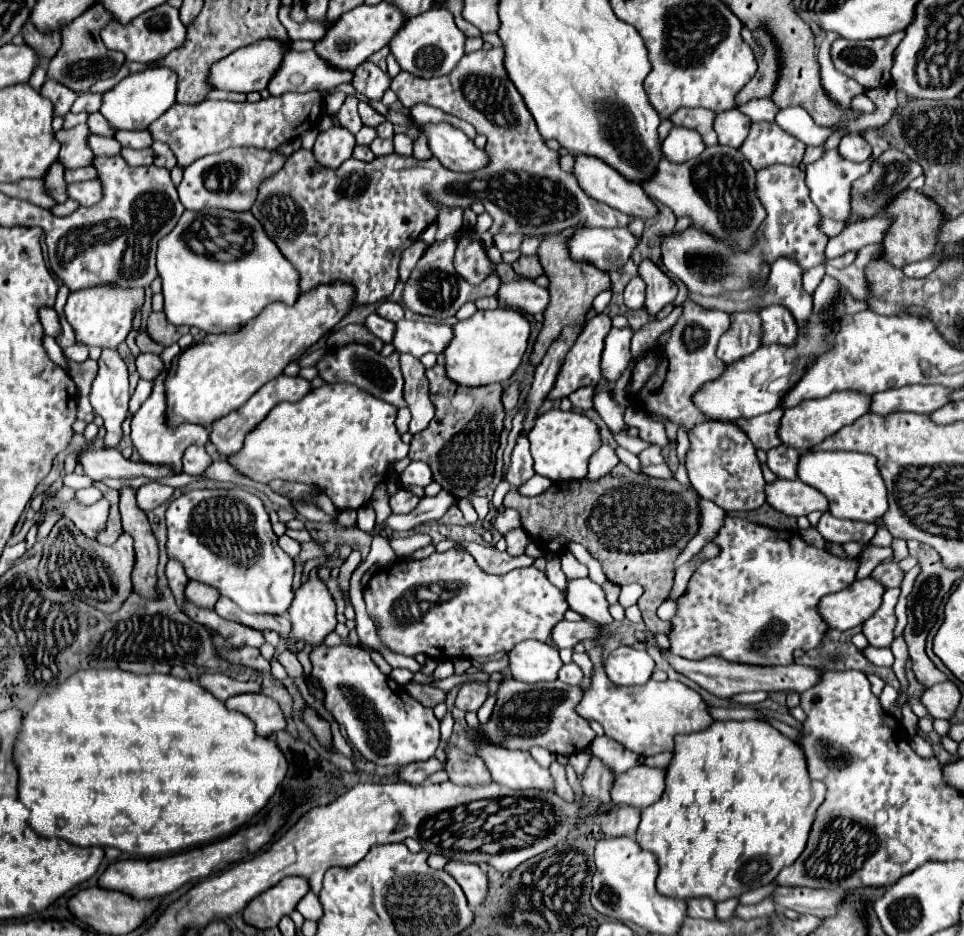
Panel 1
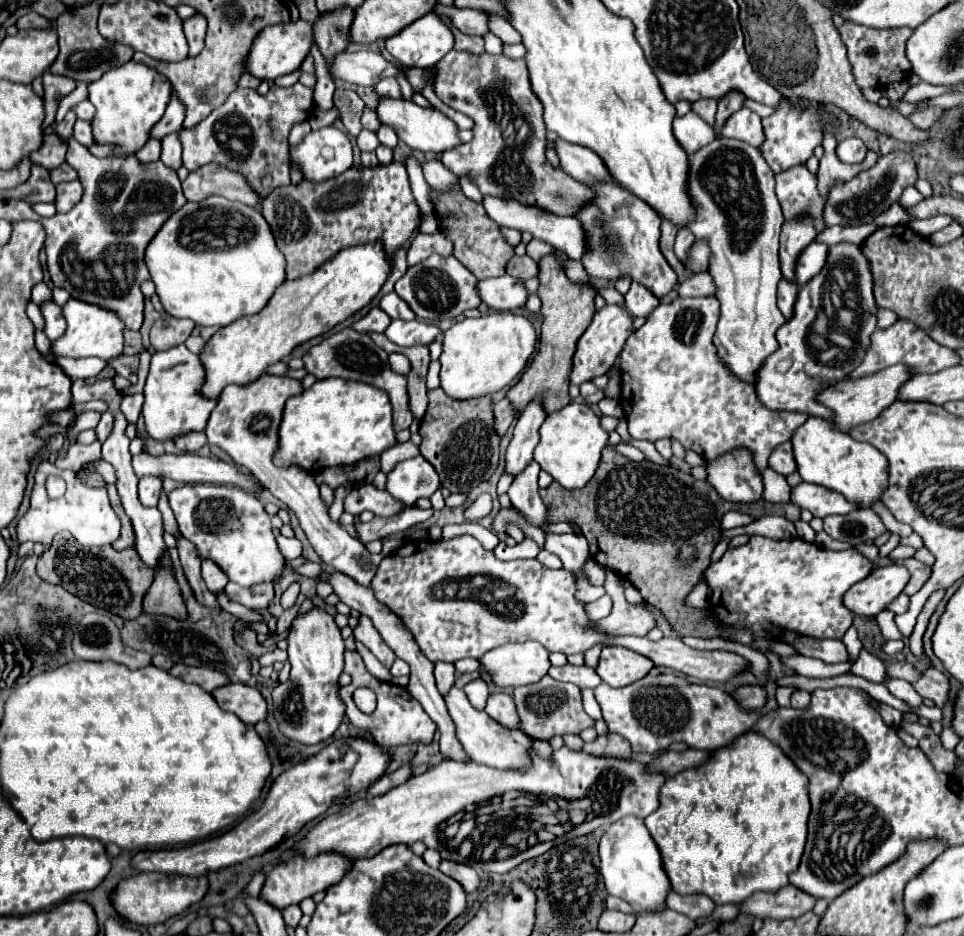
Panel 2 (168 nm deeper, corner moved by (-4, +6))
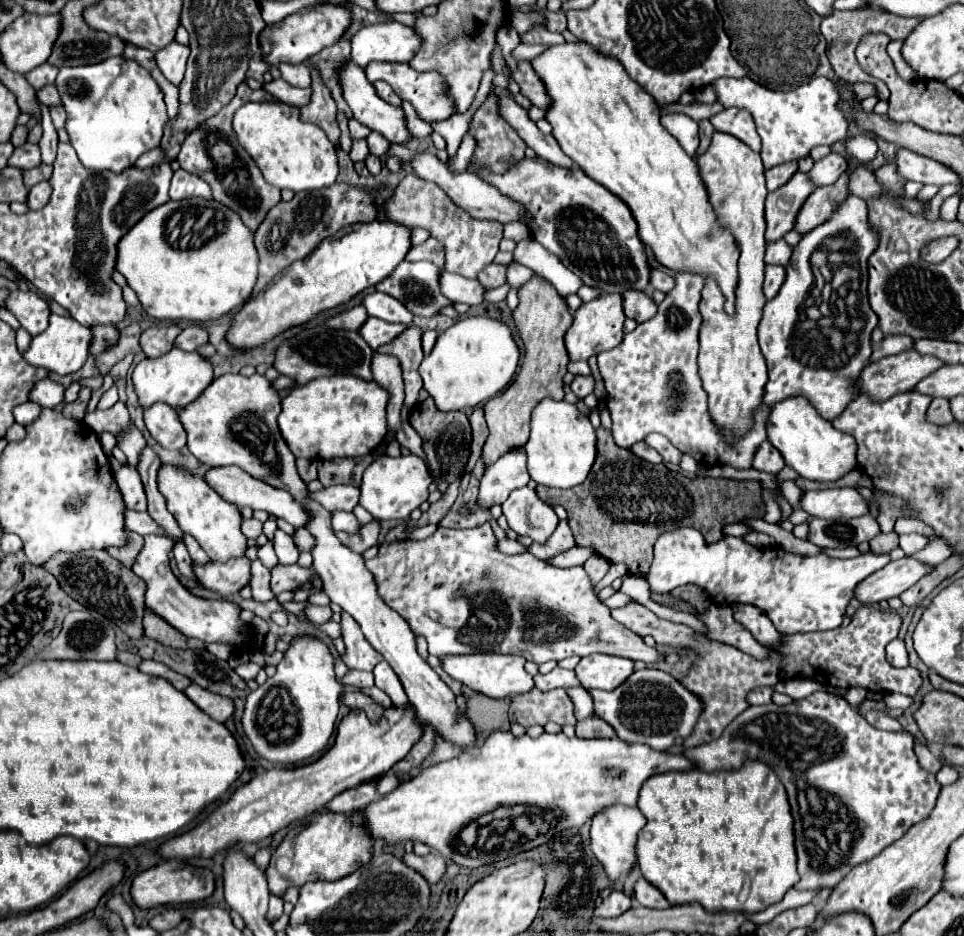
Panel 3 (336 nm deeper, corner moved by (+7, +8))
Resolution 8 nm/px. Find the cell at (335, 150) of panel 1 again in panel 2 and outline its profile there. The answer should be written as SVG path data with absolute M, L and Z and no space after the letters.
M335 126L309 132L299 146L289 148L289 154L293 162L301 164L303 176L313 182L339 176L353 164L351 142Z

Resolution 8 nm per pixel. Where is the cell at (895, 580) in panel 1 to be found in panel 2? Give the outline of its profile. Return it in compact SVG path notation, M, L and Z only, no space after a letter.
M915 558L895 560L895 564L903 564L903 566L909 570L909 574L911 574L909 582L905 584L905 594L909 594L909 596L913 596L913 594L927 582L927 578L931 576L931 568L925 566L925 564L921 564L921 562L915 560Z

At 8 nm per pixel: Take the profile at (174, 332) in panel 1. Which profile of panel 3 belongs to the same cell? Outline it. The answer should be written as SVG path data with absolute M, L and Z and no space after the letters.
M152 326L140 338L142 350L146 352L148 358L158 358L172 350L174 338L178 334L180 334L178 326Z

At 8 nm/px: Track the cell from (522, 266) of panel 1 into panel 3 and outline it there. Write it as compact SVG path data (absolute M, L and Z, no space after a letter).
M492 262L488 268L484 268L484 272L478 274L478 280L484 286L484 290L492 290L504 284L504 272L506 272L506 266Z

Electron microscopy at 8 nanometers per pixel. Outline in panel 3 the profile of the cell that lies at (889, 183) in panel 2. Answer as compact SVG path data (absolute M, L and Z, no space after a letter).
M844 174L830 188L814 190L802 204L794 222L794 230L798 234L806 234L808 230L816 228L824 220L828 220L828 216L846 200L846 196L848 196L848 174Z

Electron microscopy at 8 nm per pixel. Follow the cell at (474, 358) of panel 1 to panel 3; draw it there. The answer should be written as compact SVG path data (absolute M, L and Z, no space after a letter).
M464 318L438 336L434 350L420 364L420 376L424 380L424 390L432 396L438 410L442 410L442 412L466 410L466 408L474 408L480 402L490 400L492 396L502 392L516 372L518 358L520 358L518 346L506 324L492 320L492 318Z

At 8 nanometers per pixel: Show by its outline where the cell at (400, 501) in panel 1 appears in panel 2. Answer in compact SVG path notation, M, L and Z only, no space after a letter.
M373 484L353 488L345 498L345 512L349 514L361 514L363 510L371 510L377 516L393 516L399 514L403 508L405 504L401 500L393 498L385 490L377 490Z

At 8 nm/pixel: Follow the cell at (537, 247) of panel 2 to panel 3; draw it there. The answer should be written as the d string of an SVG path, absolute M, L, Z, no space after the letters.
M532 238L518 242L518 246L514 250L514 260L532 268L542 278L546 278L562 298L576 294L578 288L582 286L582 280L572 270L564 268L560 264L560 260L556 260L556 256L552 256L548 250L544 250L544 246L536 244L536 240L532 240Z

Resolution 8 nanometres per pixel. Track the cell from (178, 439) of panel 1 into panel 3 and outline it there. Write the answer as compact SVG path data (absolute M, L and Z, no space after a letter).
M174 348L160 358L142 360L134 368L132 380L134 380L134 388L142 408L148 408L148 404L154 404L156 400L164 400L172 408L182 408L194 402L202 394L202 390L214 380L214 374L212 374L212 364L208 358L200 356L198 352L184 352Z

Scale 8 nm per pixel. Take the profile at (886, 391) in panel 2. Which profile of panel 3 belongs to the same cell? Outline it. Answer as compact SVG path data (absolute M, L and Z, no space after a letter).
M906 350L896 356L872 362L862 370L858 388L862 394L870 394L874 400L888 400L902 392L912 392L916 384L942 368L944 362L936 356L924 356L916 350Z

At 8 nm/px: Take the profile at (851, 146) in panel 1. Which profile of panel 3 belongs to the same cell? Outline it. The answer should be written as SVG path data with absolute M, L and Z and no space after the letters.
M830 152L826 158L814 162L814 168L808 172L808 178L812 180L812 184L816 184L816 188L830 186L844 174L846 166L848 166L848 162L842 154Z

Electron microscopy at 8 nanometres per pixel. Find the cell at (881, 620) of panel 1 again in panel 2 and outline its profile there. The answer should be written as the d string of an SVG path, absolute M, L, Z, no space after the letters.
M901 592L901 594L889 604L887 610L891 610L893 614L903 614L903 612L907 612L907 606L909 606L909 596L907 596L905 592Z

